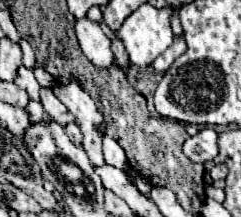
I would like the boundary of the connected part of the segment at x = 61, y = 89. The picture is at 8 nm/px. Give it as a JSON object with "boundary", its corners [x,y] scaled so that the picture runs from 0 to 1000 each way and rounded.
{"boundary":[[[295,369],[278,387],[237,378],[220,396],[228,442],[286,498],[286,516],[311,535],[311,571],[344,608],[344,682],[378,737],[386,765],[436,756],[427,700],[419,700],[419,654],[436,618],[436,571],[427,571],[427,525],[394,470],[394,452],[344,406],[328,369]]]}

